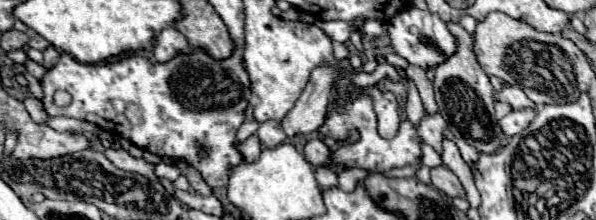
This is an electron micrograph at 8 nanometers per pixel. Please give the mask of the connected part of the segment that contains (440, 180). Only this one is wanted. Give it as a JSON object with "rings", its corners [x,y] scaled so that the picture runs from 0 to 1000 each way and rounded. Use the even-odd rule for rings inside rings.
{"rings":[[[730,759],[723,777],[723,823],[737,868],[750,877],[753,895],[780,895],[780,859],[777,859],[773,823],[750,759]]]}

